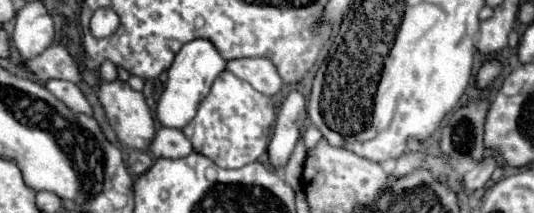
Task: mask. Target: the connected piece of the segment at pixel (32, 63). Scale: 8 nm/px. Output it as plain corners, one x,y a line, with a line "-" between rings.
51,43
41,55
21,61
23,69
31,71
37,81
45,83
47,79
67,79
73,83
81,83
79,77
79,67
73,59
73,55
69,53
69,47
65,43

